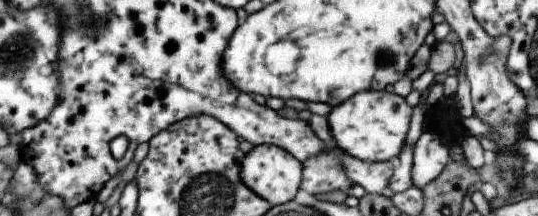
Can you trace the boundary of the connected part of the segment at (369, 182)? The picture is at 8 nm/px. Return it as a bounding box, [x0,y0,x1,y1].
[341,155,400,194]

